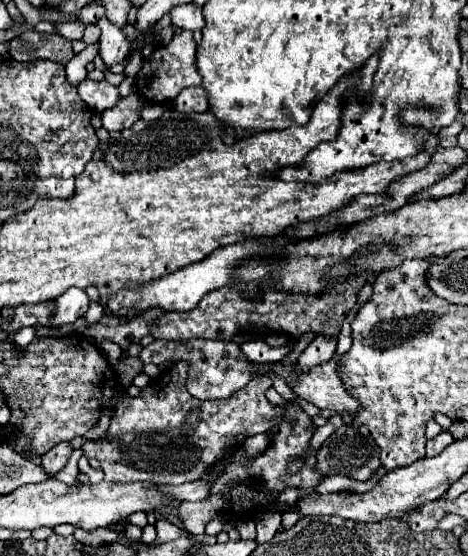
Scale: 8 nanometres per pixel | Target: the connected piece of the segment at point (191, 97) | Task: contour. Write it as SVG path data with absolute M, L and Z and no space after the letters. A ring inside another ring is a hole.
M190 87L174 99L172 109L178 113L202 113L208 109L208 95L202 91L202 87Z

